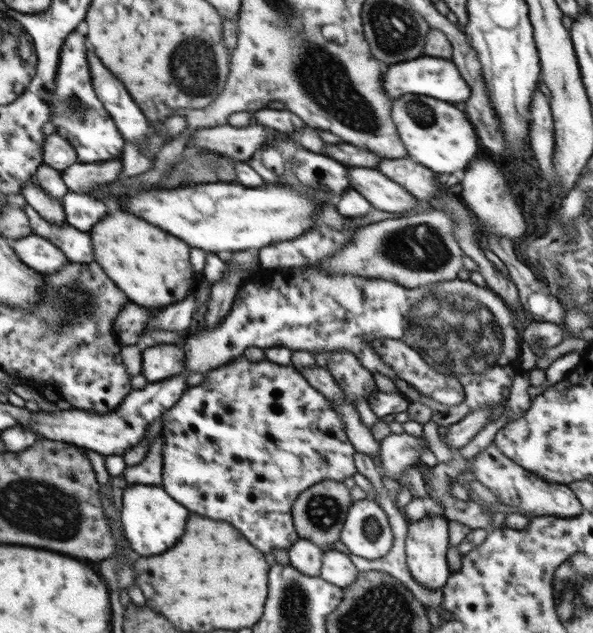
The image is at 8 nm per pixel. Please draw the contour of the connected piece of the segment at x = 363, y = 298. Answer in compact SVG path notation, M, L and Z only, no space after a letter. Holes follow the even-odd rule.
M304 268L304 270L287 270L284 272L275 271L270 279L265 282L250 282L246 281L238 290L236 297L234 298L234 303L230 313L226 315L226 317L221 321L221 324L218 327L213 327L212 329L208 328L207 330L200 330L194 332L192 335L187 335L184 345L185 350L185 361L186 361L186 369L188 372L192 373L200 373L206 374L210 371L213 371L214 368L221 367L222 365L226 365L229 362L232 362L233 359L236 359L238 356L243 355L244 349L247 347L259 347L260 349L266 349L269 347L288 347L291 350L302 350L309 351L310 353L324 353L327 357L333 353L334 350L346 350L352 352L355 356L357 356L358 361L362 367L366 368L367 371L373 375L375 373L379 373L384 375L384 377L389 377L397 387L400 393L404 394L406 398L411 402L418 402L424 404L430 409L432 409L433 414L431 420L434 423L437 423L441 430L445 430L448 427L452 426L454 423L458 423L461 419L472 414L472 412L476 412L482 408L494 408L494 406L499 406L502 402L505 401L509 397L509 393L512 387L512 382L514 382L514 378L518 376L518 374L528 373L525 372L520 366L520 338L521 338L521 330L522 325L519 325L517 328L514 326L514 317L512 314L516 312L512 311L511 307L502 299L500 295L495 294L488 287L481 287L470 280L462 281L461 279L453 279L450 281L441 281L436 282L435 284L428 286L420 286L415 288L407 288L398 285L396 282L384 279L376 279L376 278L368 278L362 277L360 275L350 275L349 273L345 273L342 275L341 273L337 273L336 275L328 275L325 271L314 271L313 269ZM377 339L399 339L403 343L405 341L408 342L410 347L413 347L419 354L424 357L426 364L429 364L430 367L436 368L440 373L447 373L448 375L453 375L457 377L462 384L464 395L464 401L460 403L460 406L456 405L453 407L446 406L444 404L437 403L432 400L432 398L428 396L424 396L424 394L420 394L416 390L416 387L410 386L406 381L398 378L396 376L396 372L392 369L388 364L384 364L382 358L374 351L373 347L371 347L372 343Z

